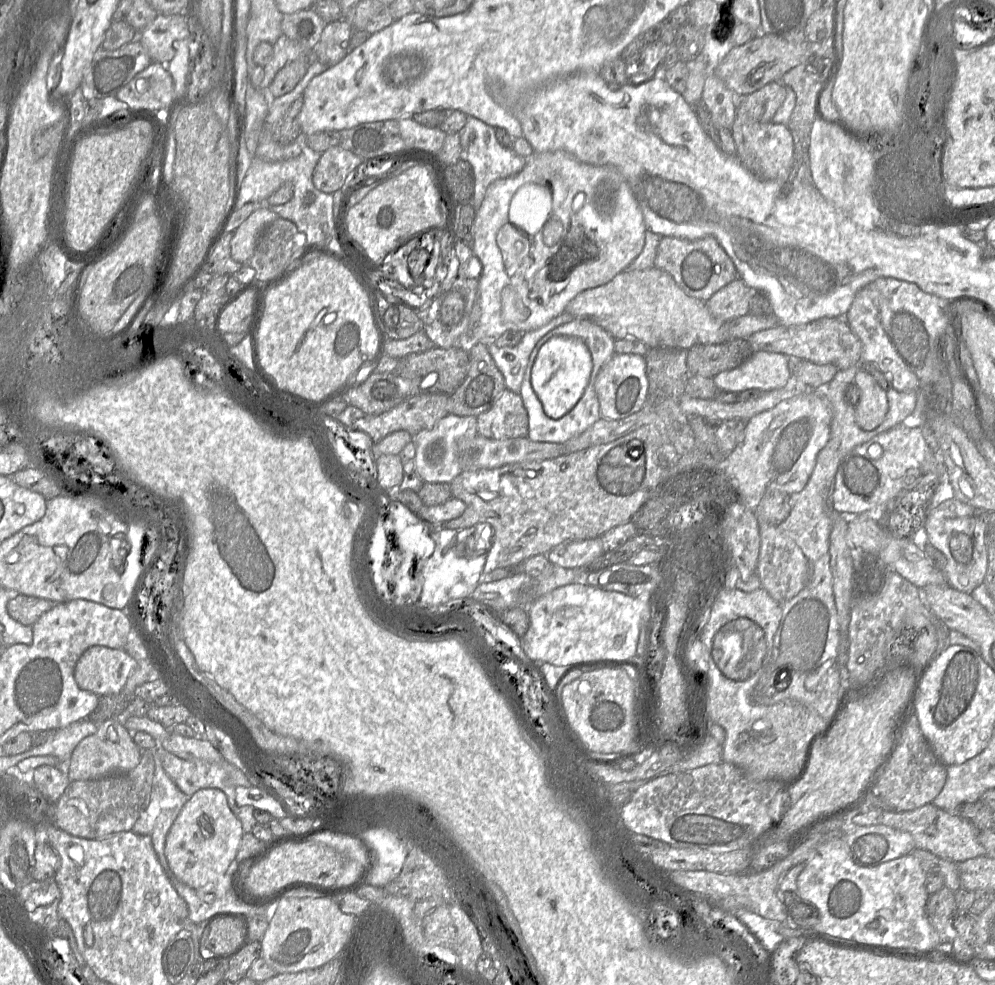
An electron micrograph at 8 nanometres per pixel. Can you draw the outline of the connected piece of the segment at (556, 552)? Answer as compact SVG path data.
M600 537L585 540L565 541L544 555L547 559L564 568L587 568L587 566L603 554Z

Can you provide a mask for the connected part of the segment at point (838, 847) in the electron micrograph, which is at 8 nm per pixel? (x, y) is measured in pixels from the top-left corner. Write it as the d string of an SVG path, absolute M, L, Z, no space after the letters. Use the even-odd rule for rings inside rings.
M833 838L819 845L815 854L803 863L806 867L797 878L796 893L801 899L811 902L818 911L818 923L806 931L808 936L918 951L931 950L937 946L951 948L951 944L942 943L926 913L928 896L944 886L943 878L937 873L927 874L920 861L911 853L873 867L863 867L853 862L843 838Z

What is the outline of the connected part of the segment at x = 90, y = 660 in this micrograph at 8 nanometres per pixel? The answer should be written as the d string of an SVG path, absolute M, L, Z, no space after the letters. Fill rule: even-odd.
M92 646L78 659L74 678L77 685L97 696L120 693L137 662L124 650Z

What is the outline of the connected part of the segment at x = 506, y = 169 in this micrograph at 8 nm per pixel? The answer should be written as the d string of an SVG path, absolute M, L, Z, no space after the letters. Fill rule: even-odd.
M472 116L467 117L467 123L462 131L467 131L467 136L472 135L470 136L472 143L467 150L462 149L461 159L467 160L474 172L475 185L471 205L478 211L488 186L498 179L519 173L525 166L527 158L517 155L512 148L500 145L495 135L495 128Z

